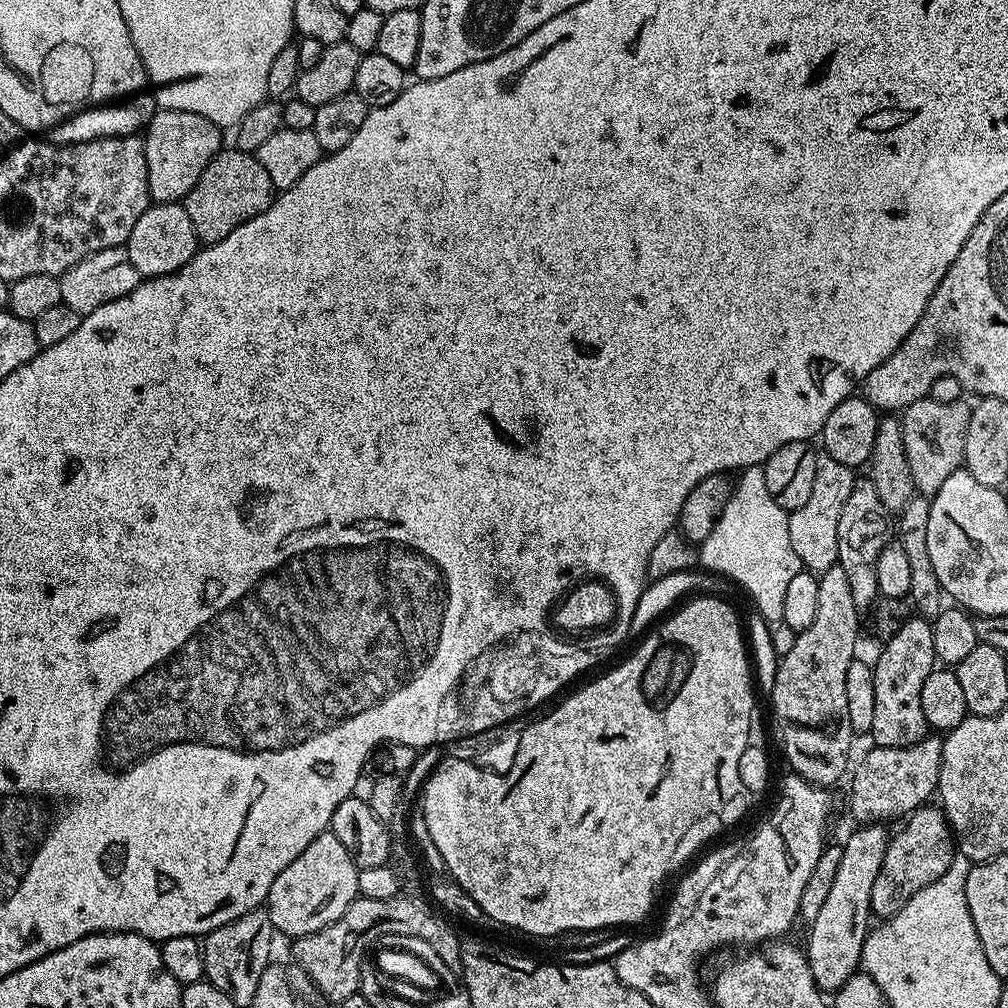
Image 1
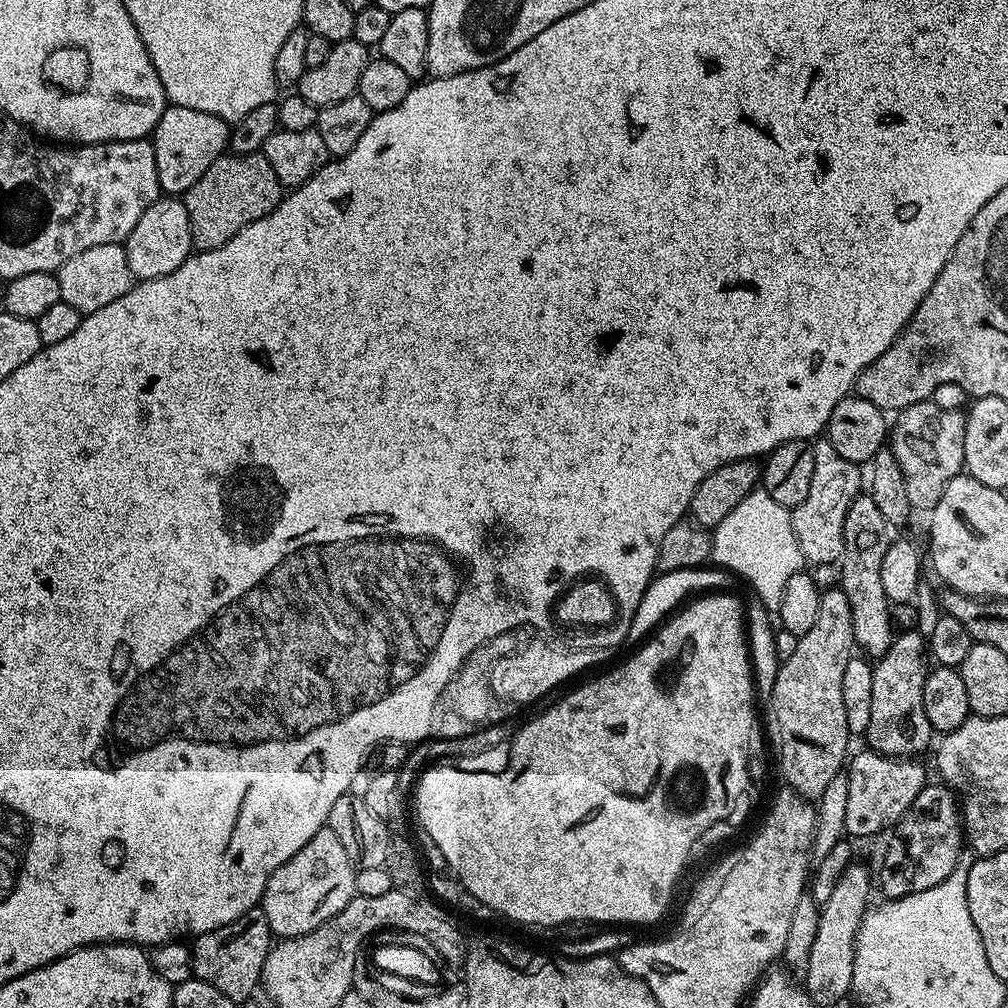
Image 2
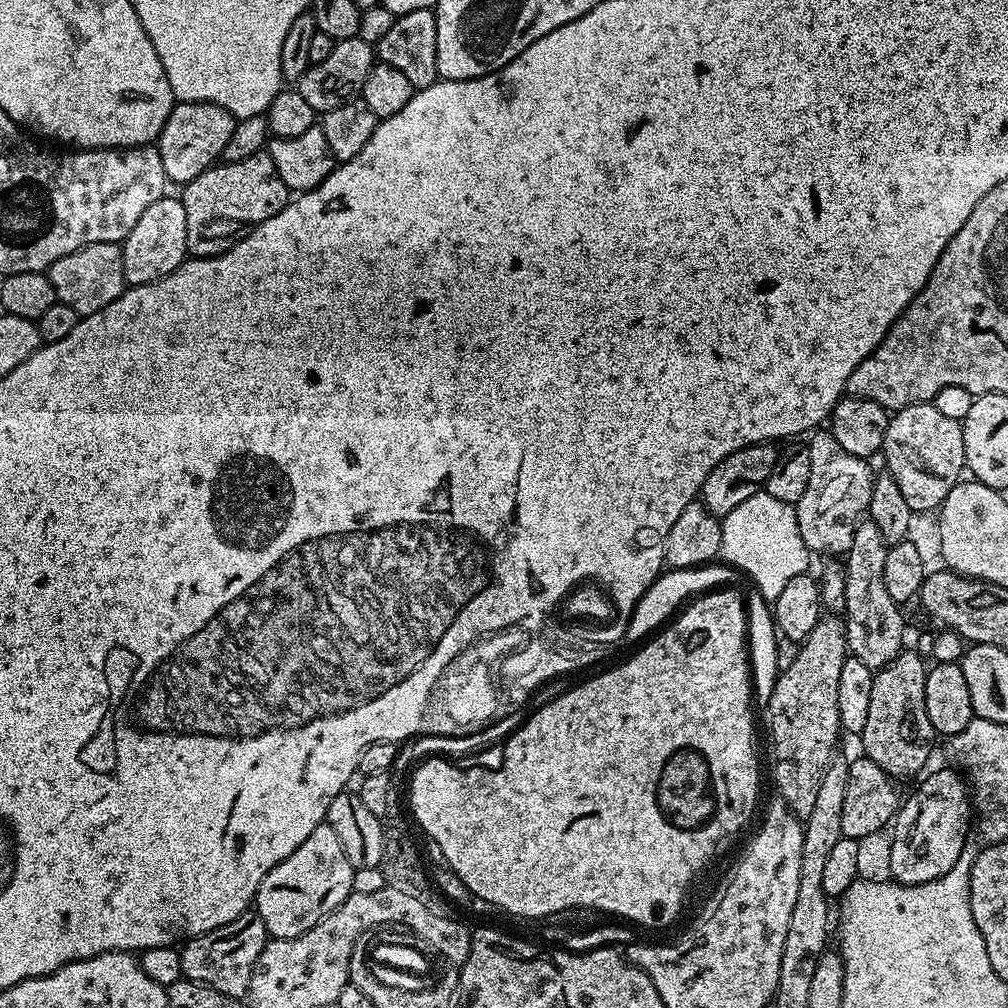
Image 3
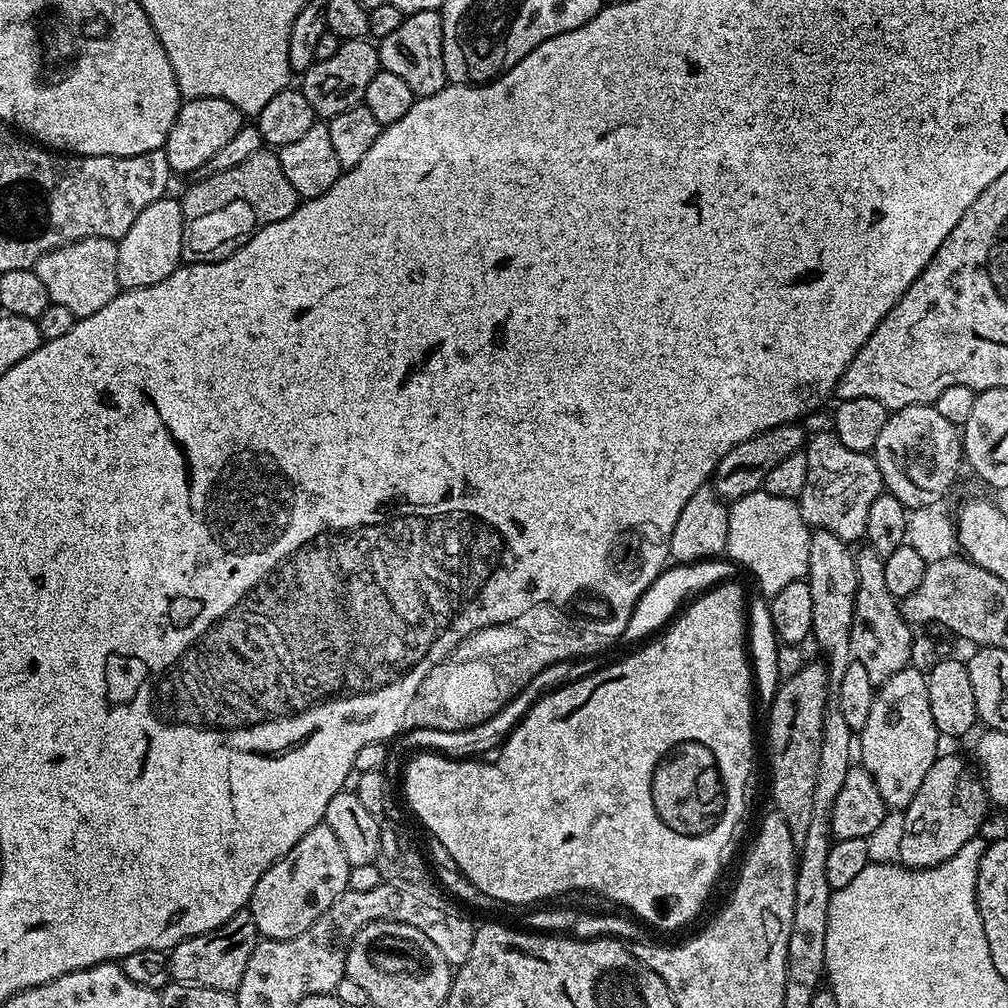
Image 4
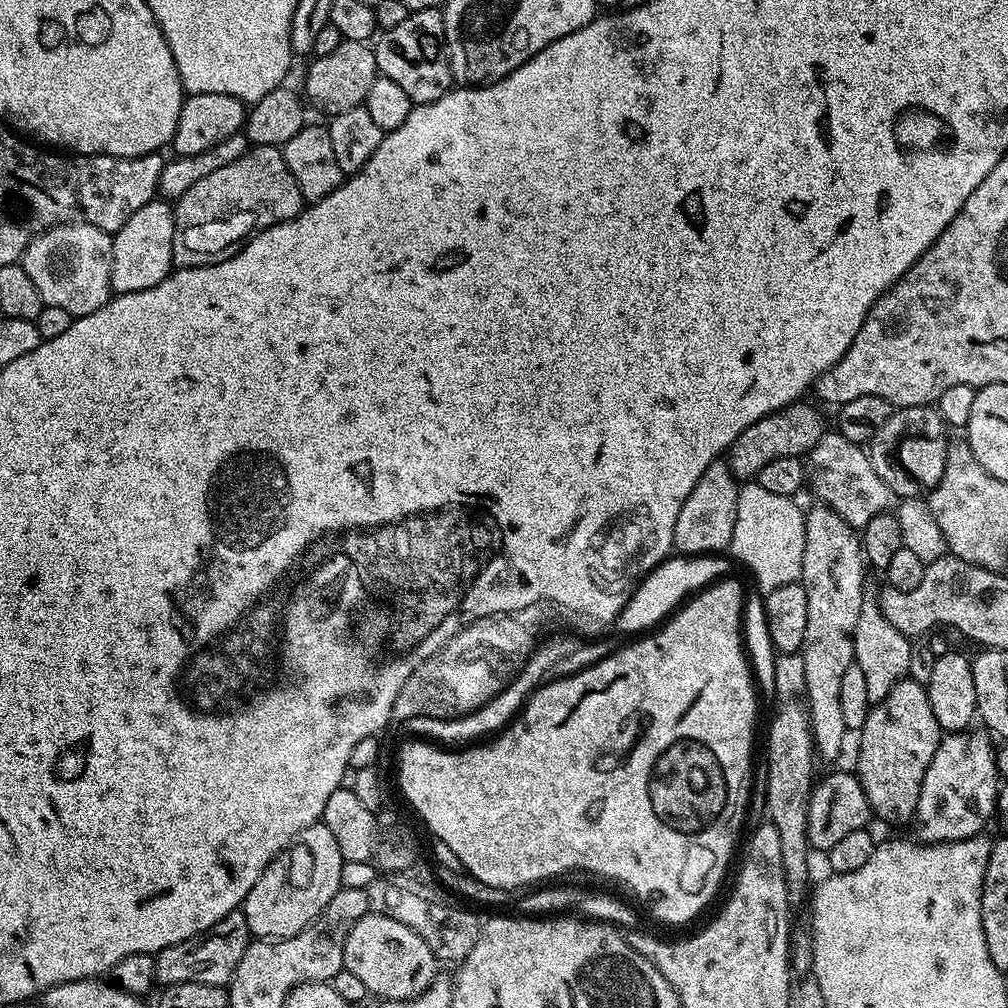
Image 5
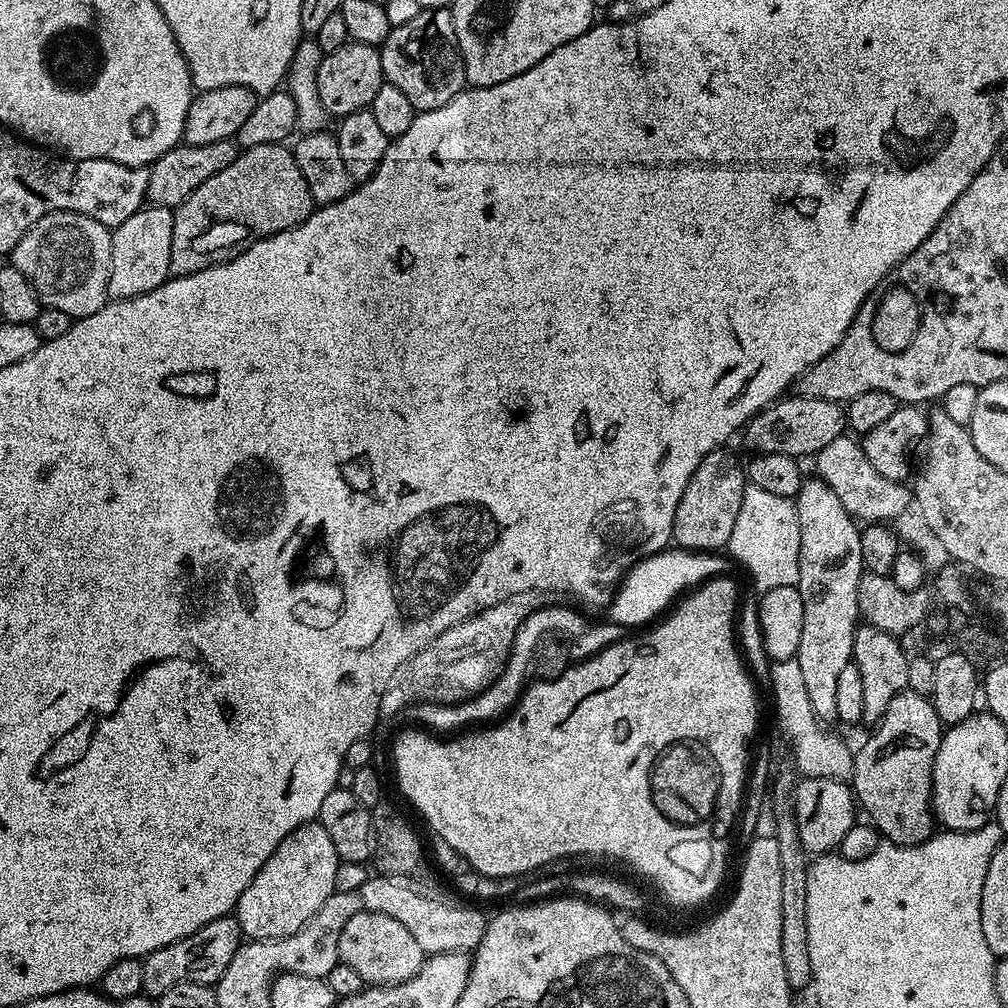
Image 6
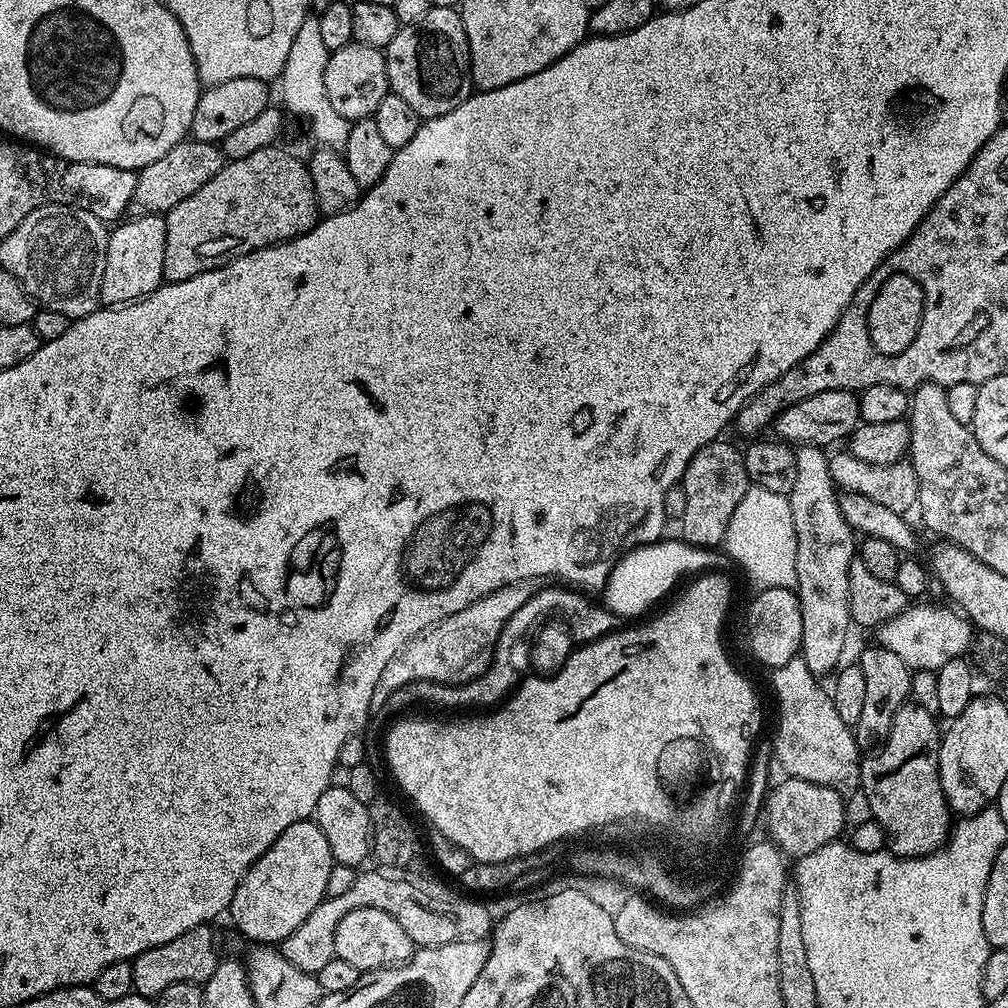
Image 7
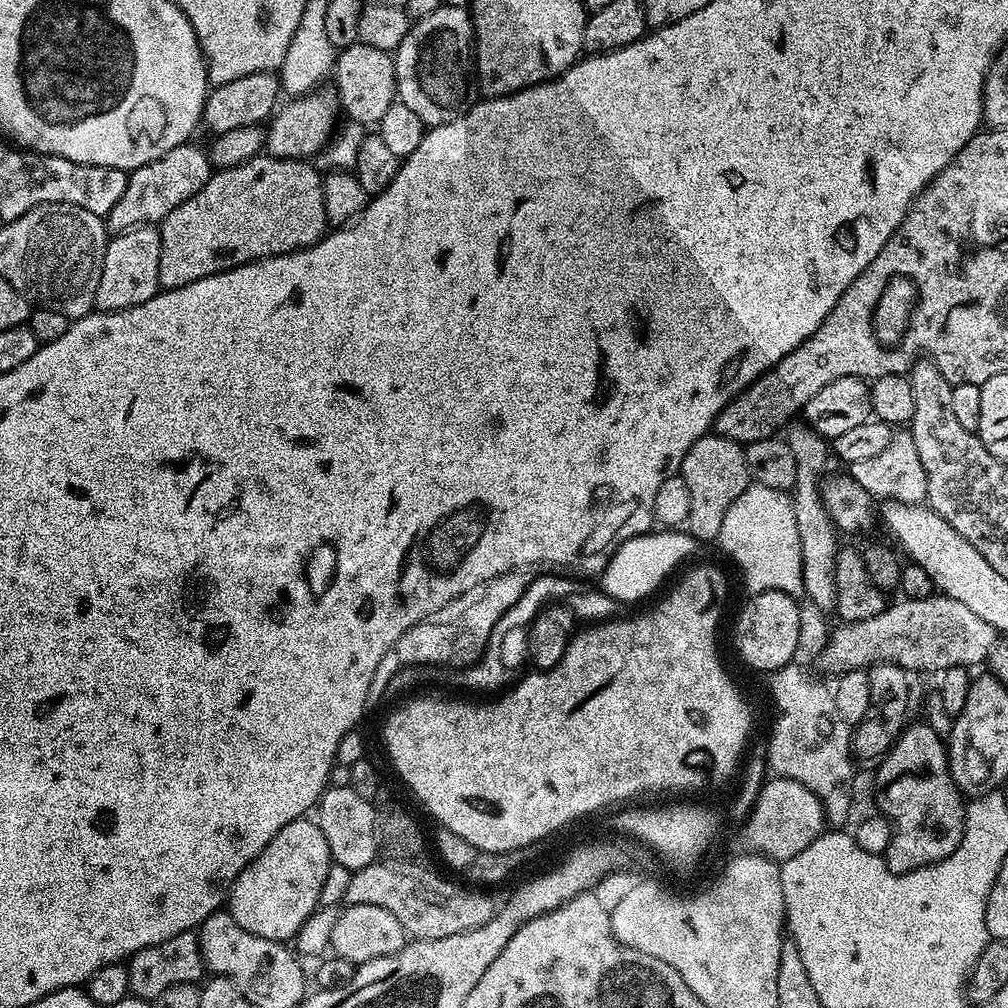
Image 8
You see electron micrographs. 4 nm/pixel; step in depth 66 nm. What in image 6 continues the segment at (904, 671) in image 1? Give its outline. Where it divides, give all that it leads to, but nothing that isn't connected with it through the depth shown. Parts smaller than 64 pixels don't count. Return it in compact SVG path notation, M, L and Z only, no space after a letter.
M909 690L900 692L871 732L872 737L860 749L855 749L852 762L850 787L859 807L868 811L867 819L887 843L914 846L926 842L934 835L932 771L942 735L942 725L931 699Z

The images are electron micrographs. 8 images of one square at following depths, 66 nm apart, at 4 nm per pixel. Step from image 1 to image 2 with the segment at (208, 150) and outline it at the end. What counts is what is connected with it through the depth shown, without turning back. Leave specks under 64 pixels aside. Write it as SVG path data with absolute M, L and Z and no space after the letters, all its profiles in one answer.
M173 104L164 109L150 139L154 146L154 162L158 162L161 193L183 194L210 170L217 158L225 155L230 144L230 124L214 114L206 114L206 110L190 110Z

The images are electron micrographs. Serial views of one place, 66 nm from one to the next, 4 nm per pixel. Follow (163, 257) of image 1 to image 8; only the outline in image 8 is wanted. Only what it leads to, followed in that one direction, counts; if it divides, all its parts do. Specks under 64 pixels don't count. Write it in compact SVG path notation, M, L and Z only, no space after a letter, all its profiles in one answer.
M159 227L132 228L128 232L113 235L104 246L102 278L98 278L96 291L96 308L102 312L117 312L154 298L161 291L158 258L162 258Z

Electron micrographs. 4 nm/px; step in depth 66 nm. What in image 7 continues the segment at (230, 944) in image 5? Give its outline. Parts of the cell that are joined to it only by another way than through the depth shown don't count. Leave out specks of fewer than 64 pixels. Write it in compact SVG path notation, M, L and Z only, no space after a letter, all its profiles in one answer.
M211 923L194 926L194 930L186 930L186 934L178 934L170 942L162 942L162 946L154 946L132 959L134 982L132 991L135 995L155 998L166 990L166 986L174 986L178 982L203 985L214 974L218 963L216 956L216 936L212 933Z

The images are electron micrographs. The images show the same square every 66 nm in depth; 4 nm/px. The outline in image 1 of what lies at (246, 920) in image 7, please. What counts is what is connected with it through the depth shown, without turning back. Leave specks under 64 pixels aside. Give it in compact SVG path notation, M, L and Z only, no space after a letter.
M326 830L278 878L274 878L274 886L270 886L270 894L266 901L266 911L273 929L284 936L299 938L306 934L314 934L322 930L330 922L342 918L342 914L358 896L358 869L350 858L346 846L334 838L330 830Z

